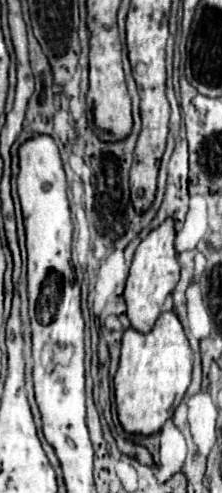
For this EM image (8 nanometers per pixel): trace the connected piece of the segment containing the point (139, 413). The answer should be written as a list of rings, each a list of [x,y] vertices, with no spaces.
[[[172,311],[160,313],[156,325],[148,333],[126,329],[122,337],[120,367],[114,375],[118,419],[128,433],[152,435],[162,429],[166,419],[172,417],[190,385],[192,375],[192,349],[184,335],[178,315]]]

